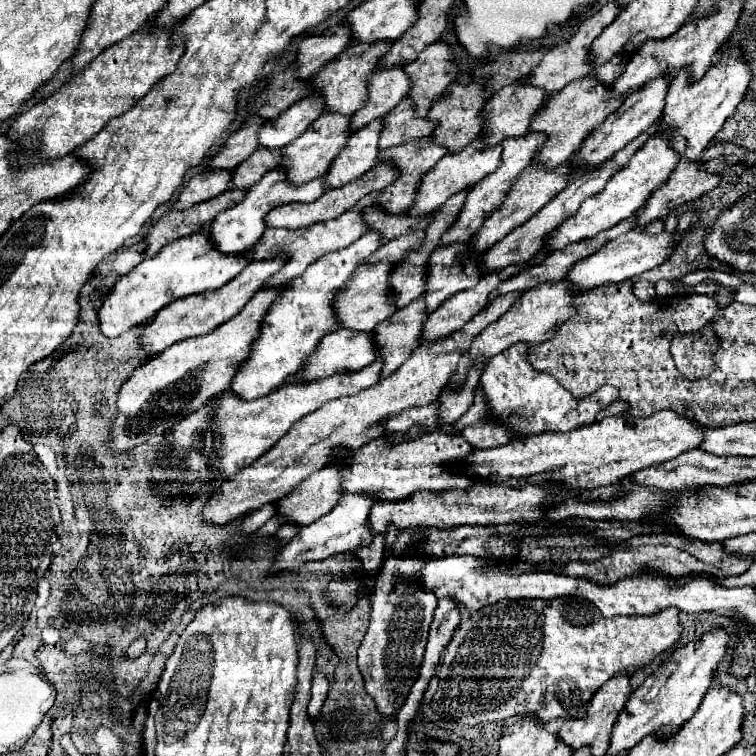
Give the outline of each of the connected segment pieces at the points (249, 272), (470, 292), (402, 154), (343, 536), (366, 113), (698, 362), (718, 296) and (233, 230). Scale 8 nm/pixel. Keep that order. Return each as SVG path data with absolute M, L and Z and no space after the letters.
M278 255L276 259L252 261L252 265L248 265L248 269L244 269L244 273L240 273L240 277L236 277L236 281L230 281L228 285L224 285L224 289L198 293L196 297L182 297L180 301L174 301L172 305L168 305L168 309L160 309L160 313L156 313L152 323L146 323L146 329L142 335L142 349L146 351L146 355L158 355L166 347L170 347L182 339L210 333L224 321L238 315L242 311L242 307L252 299L252 295L258 289L262 289L266 279L270 275L274 275L276 271L280 271L286 263L288 263L288 255Z
M466 289L452 295L444 305L428 315L428 329L424 331L424 341L446 337L470 321L480 309L484 309L484 293L476 289Z
M434 135L420 137L420 139L412 139L412 141L406 141L404 145L398 145L396 149L392 147L392 149L388 149L388 151L382 151L378 159L384 161L384 157L392 157L392 161L396 161L396 165L400 165L400 177L398 177L388 189L384 189L384 197L380 197L380 205L384 205L386 209L392 209L392 213L394 213L396 209L408 209L408 207L416 201L416 195L418 195L422 177L424 177L446 153L448 153L448 149L446 149L444 145L438 145Z
M346 493L328 515L324 515L318 521L314 521L312 525L306 525L300 529L300 533L280 551L280 555L276 557L276 565L270 571L284 571L284 569L292 571L298 565L302 565L304 561L326 559L336 553L354 551L358 547L370 545L376 535L370 529L370 513L376 503L380 503L380 499L374 493L356 493L356 495Z
M394 65L390 69L382 69L374 73L368 89L370 91L368 105L364 105L364 109L358 109L352 115L352 129L360 129L372 119L390 113L410 93L410 89L412 89L412 81L404 71L404 65Z
M710 323L696 333L676 333L670 341L670 353L684 377L704 377L714 371L714 357L720 341Z
M718 285L718 291L714 293L714 299L718 301L718 307L720 307L720 309L724 309L726 305L734 303L734 291L732 291L732 289L728 289L728 287Z
M272 169L268 171L260 183L256 183L254 187L248 189L244 201L240 201L240 205L234 205L232 209L226 209L224 213L216 215L216 219L212 221L208 233L212 237L212 241L216 241L216 247L222 249L222 253L236 253L242 249L248 249L250 245L254 245L262 233L266 231L266 215L282 203L292 203L292 201L300 201L300 203L312 203L316 199L320 199L324 195L324 191L328 191L326 187L326 175L320 175L308 183L302 185L292 185L292 181L288 179L284 169Z

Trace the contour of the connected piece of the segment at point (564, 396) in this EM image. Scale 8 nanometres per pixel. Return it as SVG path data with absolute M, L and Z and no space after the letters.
M516 343L512 345L512 349L506 349L504 353L498 353L496 357L492 357L480 381L486 397L488 415L494 419L496 425L506 427L510 441L520 441L528 435L546 433L546 431L566 433L566 431L590 425L596 421L596 415L600 411L610 407L614 401L618 401L618 389L612 389L612 385L602 385L596 393L584 399L572 397L572 393L568 393L556 381L556 377L532 367L528 359L526 343Z

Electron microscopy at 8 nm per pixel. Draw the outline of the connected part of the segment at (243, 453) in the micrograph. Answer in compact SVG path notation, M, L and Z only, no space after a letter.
M376 359L372 365L366 365L366 369L360 371L342 371L334 373L330 377L324 377L320 381L308 381L308 383L288 383L276 389L276 393L270 393L268 397L260 397L254 401L240 399L240 395L228 391L218 397L218 409L214 415L214 421L208 425L208 431L220 433L222 435L222 453L218 455L218 465L216 467L216 477L214 481L220 479L230 479L236 473L240 473L244 467L252 465L258 457L262 457L276 441L304 415L316 411L320 405L324 405L330 399L344 397L358 393L360 389L368 389L380 379L382 371L382 361Z

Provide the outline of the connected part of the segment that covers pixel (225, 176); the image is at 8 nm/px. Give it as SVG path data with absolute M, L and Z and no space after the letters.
M208 169L204 173L198 173L190 177L190 181L184 185L178 203L174 203L174 209L182 211L188 209L200 201L212 199L220 193L224 193L232 183L232 171L230 169Z

